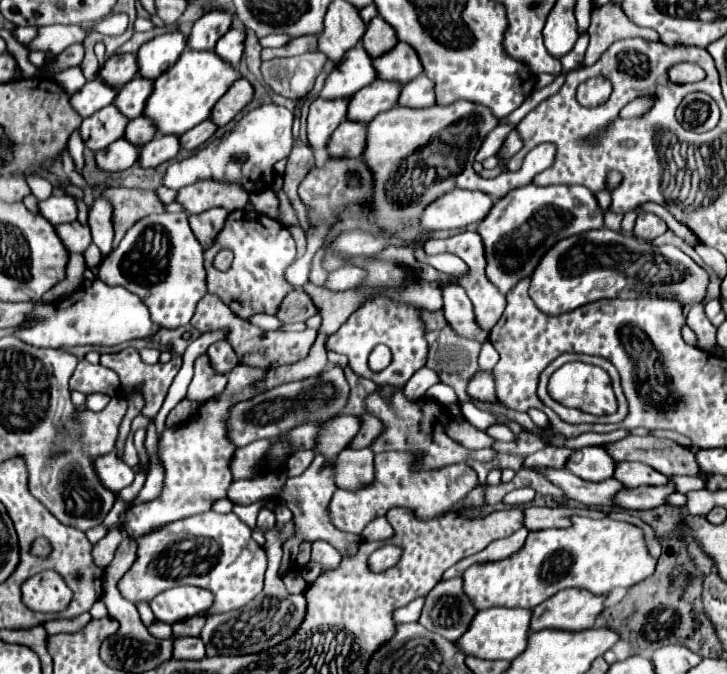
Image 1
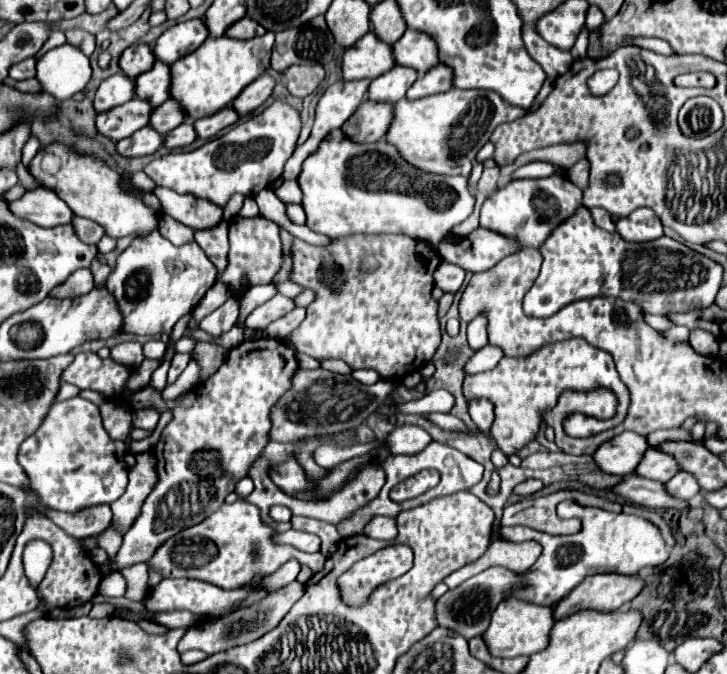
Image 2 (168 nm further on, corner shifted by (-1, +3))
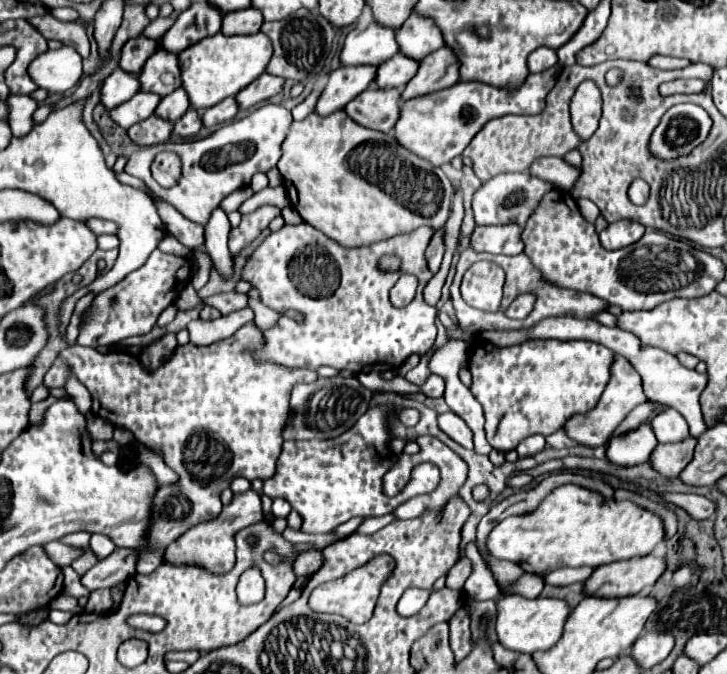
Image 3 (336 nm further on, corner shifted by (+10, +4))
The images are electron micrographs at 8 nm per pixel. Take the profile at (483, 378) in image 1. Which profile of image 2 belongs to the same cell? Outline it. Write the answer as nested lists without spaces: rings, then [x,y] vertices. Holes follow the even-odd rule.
[[[580,338],[564,340],[564,342],[554,342],[550,346],[542,346],[536,354],[528,358],[502,358],[496,368],[488,372],[478,372],[478,374],[468,374],[464,378],[464,396],[466,400],[476,400],[484,398],[494,404],[494,422],[490,426],[492,438],[496,438],[498,446],[504,450],[506,456],[514,454],[518,448],[522,448],[526,442],[536,438],[538,426],[542,422],[540,412],[550,410],[556,406],[558,396],[562,390],[590,390],[596,386],[606,386],[616,392],[618,396],[618,410],[614,418],[610,420],[598,420],[586,414],[570,414],[564,420],[564,430],[570,436],[592,436],[604,430],[610,430],[618,426],[630,408],[630,394],[626,384],[620,380],[616,366],[612,362],[612,356],[608,352],[596,350],[588,342],[582,342]]]

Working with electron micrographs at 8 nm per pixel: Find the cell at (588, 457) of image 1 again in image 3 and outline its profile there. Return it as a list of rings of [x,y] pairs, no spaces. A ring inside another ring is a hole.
[[[647,423],[639,425],[635,431],[629,431],[625,435],[613,437],[609,441],[607,459],[617,465],[639,465],[647,463],[653,449],[659,445],[653,427]]]

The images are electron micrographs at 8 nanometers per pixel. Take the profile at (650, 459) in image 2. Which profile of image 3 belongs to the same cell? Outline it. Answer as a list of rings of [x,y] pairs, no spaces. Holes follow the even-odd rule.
[[[691,435],[679,443],[657,445],[649,461],[655,467],[655,471],[659,471],[661,475],[677,477],[687,467],[687,463],[693,459],[695,445],[697,445],[697,439]]]

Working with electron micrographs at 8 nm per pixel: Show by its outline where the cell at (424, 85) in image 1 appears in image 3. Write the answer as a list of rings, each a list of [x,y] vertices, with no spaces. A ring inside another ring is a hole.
[[[447,45],[429,53],[421,61],[417,75],[407,83],[403,91],[403,101],[429,95],[455,85],[459,81],[459,65],[461,65],[459,57]]]

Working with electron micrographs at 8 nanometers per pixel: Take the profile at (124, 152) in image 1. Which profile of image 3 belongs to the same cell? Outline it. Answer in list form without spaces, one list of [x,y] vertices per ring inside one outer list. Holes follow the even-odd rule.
[[[151,115],[149,119],[133,125],[129,129],[129,137],[137,143],[137,145],[157,145],[157,143],[165,143],[171,133],[173,133],[173,121],[161,119],[157,115]]]

